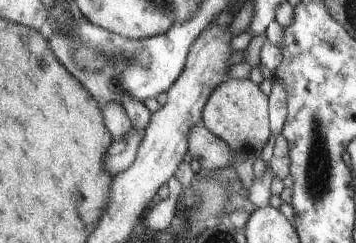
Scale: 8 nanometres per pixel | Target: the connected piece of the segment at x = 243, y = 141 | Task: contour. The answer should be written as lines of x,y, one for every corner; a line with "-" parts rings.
228,79
209,96
204,107
203,125
223,140
233,152
231,168
241,172
241,184
249,190
253,184
253,164
261,156
265,142
269,140
269,112
267,96
250,79

